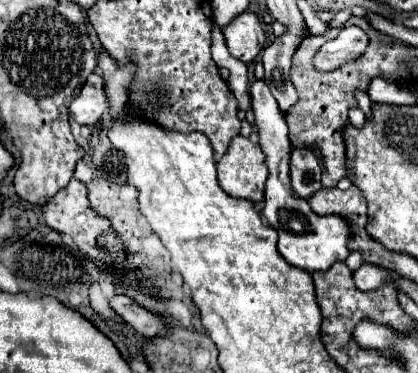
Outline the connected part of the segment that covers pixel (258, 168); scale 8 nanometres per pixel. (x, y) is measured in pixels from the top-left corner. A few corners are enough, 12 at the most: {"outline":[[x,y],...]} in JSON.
{"outline":[[235,136],[217,164],[219,186],[237,198],[263,200],[265,156]]}

